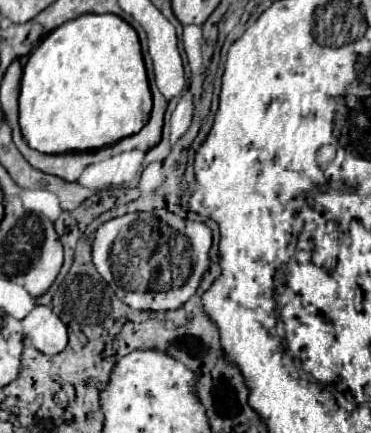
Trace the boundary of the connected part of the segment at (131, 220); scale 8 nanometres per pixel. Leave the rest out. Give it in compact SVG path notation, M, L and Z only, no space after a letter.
M162 209L162 221L154 215L144 213L126 213L102 223L96 229L92 243L92 259L96 271L104 281L114 289L118 299L132 309L150 309L150 311L168 311L178 309L186 299L198 289L202 273L208 269L208 251L212 245L212 233L204 223L182 219L166 209Z

